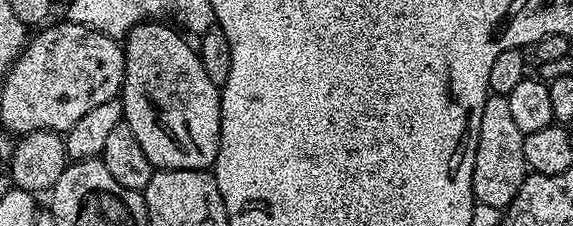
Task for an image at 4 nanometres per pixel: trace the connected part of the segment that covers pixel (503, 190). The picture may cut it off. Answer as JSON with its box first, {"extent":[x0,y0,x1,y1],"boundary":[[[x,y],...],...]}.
{"extent":[472,95,530,210],"boundary":[[[489,95],[488,101],[482,106],[482,122],[478,126],[478,146],[472,175],[475,203],[503,210],[516,197],[524,177],[530,172],[524,157],[524,138],[524,132],[518,130],[518,125],[514,123],[508,97]]]}

